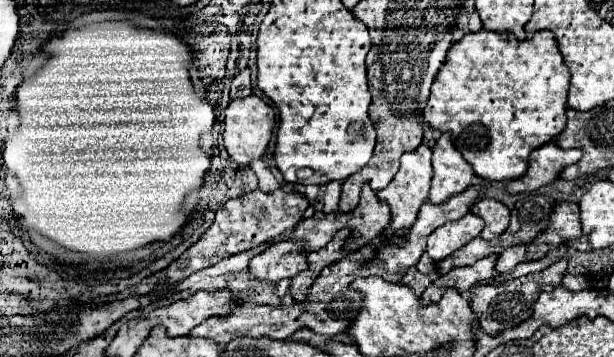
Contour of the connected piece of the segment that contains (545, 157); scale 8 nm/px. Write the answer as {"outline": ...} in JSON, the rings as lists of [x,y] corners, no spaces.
{"outline":[[[549,142],[541,148],[537,148],[535,152],[531,152],[531,156],[527,160],[529,162],[527,172],[519,180],[509,182],[507,192],[521,194],[521,192],[537,190],[537,188],[549,184],[551,180],[557,180],[559,172],[565,166],[579,162],[581,156],[583,156],[583,150],[577,150],[577,148],[563,150],[555,142]]]}

